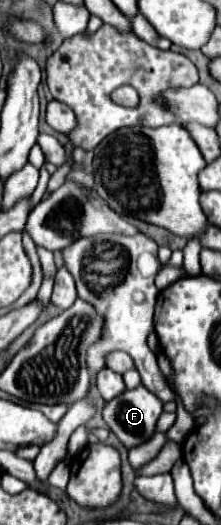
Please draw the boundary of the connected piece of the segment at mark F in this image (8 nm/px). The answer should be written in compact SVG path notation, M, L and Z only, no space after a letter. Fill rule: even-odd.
M139 384L133 390L125 390L123 396L105 402L103 420L127 448L133 448L155 434L153 430L161 412L163 402Z

